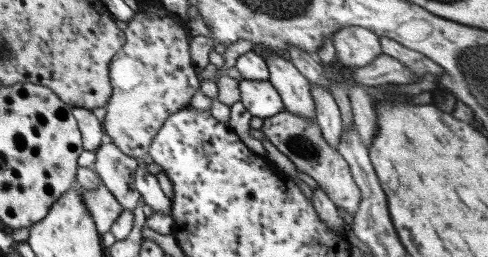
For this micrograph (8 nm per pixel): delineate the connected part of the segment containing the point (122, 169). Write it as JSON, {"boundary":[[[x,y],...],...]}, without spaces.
{"boundary":[[[113,142],[101,143],[91,164],[96,177],[124,211],[132,212],[141,200],[134,188],[134,173],[139,159],[127,157]]]}

